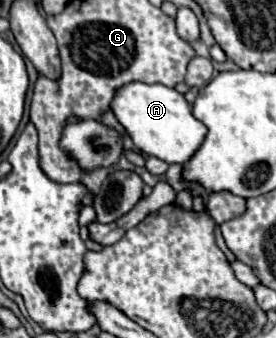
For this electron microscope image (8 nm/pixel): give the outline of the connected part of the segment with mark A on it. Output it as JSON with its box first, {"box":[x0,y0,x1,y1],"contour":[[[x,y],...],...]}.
{"box":[111,84,207,164],"contour":[[[127,84],[117,90],[111,110],[141,152],[157,156],[167,164],[189,162],[189,158],[197,152],[207,134],[207,126],[193,116],[191,104],[185,100],[185,96],[179,94],[175,88],[163,84]]]}

